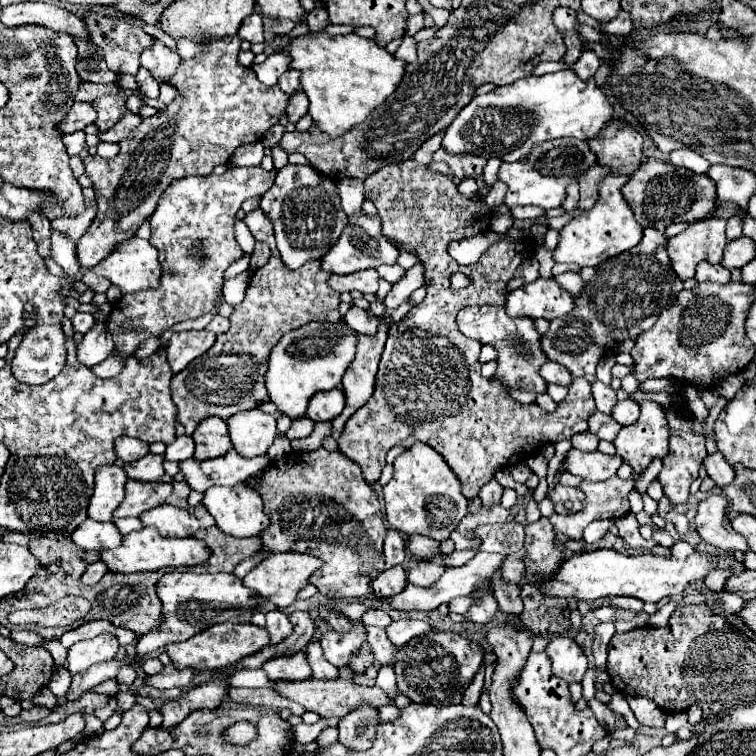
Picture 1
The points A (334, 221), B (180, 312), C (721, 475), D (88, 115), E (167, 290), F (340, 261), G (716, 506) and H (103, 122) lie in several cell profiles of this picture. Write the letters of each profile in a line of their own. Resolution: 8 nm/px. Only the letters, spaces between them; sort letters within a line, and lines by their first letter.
A
B E
C
D
F
G
H

